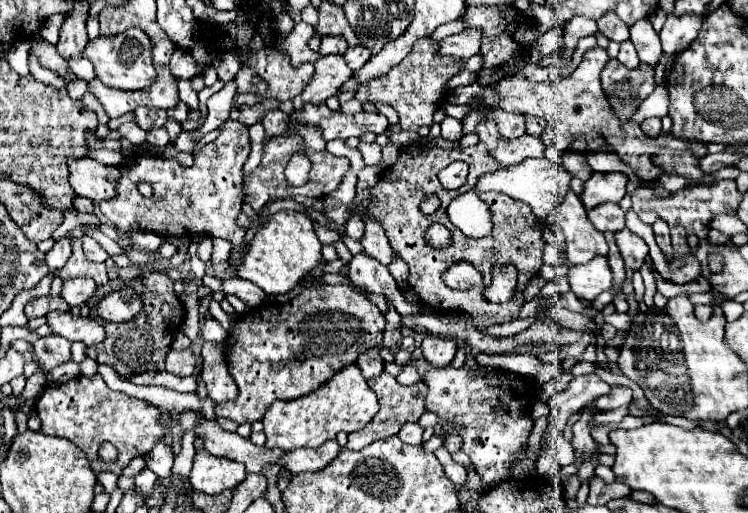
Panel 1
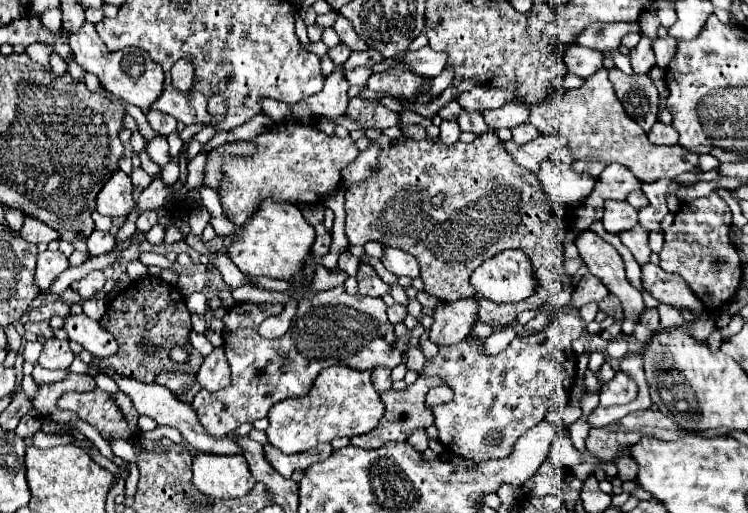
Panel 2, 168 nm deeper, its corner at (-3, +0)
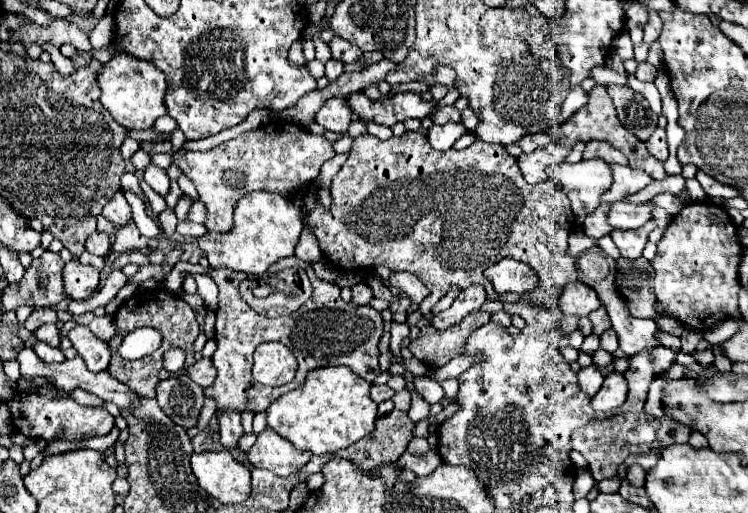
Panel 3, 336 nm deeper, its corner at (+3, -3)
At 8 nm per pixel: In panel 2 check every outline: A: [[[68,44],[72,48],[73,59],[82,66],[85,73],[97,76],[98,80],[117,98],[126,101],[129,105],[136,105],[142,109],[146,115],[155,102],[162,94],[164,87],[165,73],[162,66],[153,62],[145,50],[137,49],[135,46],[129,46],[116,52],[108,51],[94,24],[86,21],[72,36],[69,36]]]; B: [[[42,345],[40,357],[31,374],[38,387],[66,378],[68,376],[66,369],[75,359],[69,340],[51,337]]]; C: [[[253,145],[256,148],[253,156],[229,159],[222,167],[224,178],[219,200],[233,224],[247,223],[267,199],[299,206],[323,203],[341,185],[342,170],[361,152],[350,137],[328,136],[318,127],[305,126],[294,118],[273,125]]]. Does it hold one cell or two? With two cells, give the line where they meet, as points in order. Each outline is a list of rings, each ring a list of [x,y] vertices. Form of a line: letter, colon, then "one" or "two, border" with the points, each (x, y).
A: one
B: two, border (37, 364), (50, 369), (65, 369)
C: one

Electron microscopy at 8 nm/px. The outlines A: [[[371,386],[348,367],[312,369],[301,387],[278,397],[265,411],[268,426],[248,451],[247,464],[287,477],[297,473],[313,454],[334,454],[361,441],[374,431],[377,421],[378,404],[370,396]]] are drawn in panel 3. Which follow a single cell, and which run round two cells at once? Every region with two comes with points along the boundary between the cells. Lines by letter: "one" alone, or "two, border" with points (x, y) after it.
A: two, border (267, 427), (269, 426), (279, 436), (286, 438), (299, 451), (311, 451), (313, 453)

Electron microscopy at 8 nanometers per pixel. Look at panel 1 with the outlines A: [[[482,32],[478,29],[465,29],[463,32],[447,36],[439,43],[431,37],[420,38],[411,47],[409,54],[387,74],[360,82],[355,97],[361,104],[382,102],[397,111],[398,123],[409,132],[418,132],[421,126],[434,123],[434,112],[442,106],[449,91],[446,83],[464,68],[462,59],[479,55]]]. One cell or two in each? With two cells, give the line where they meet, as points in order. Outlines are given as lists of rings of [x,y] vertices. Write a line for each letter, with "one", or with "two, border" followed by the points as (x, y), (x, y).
A: two, border (438, 43), (437, 51), (442, 56), (453, 56), (461, 60)

